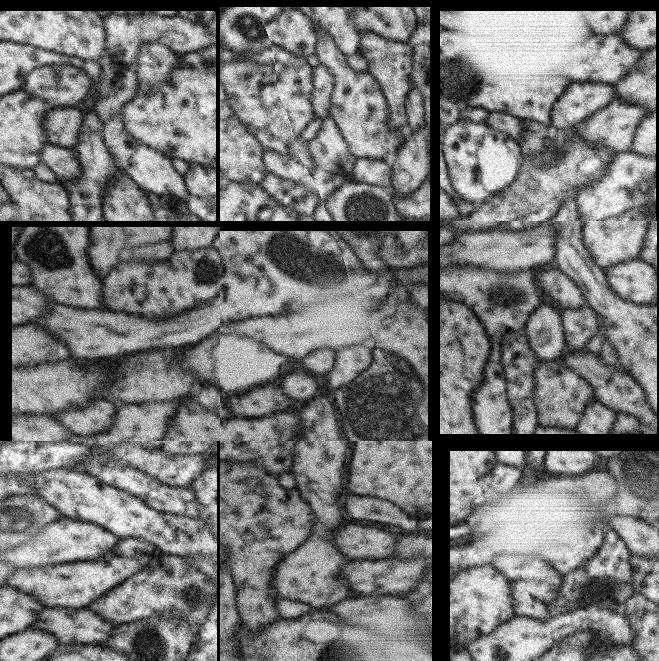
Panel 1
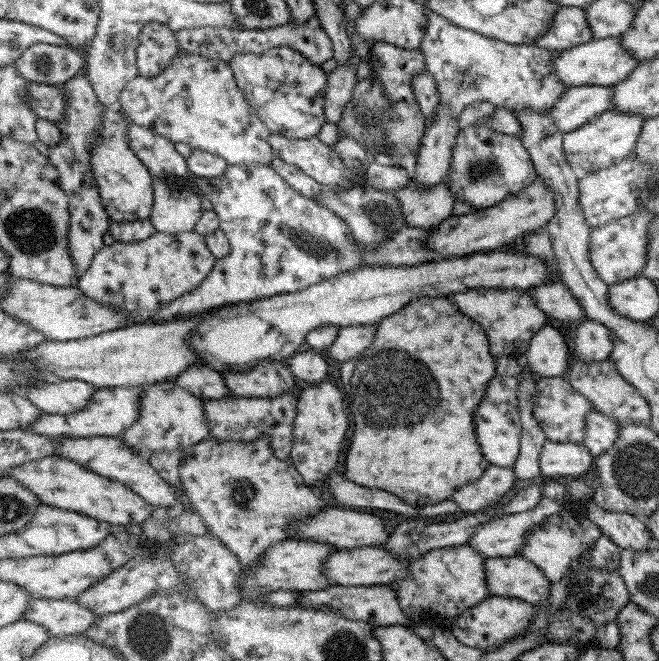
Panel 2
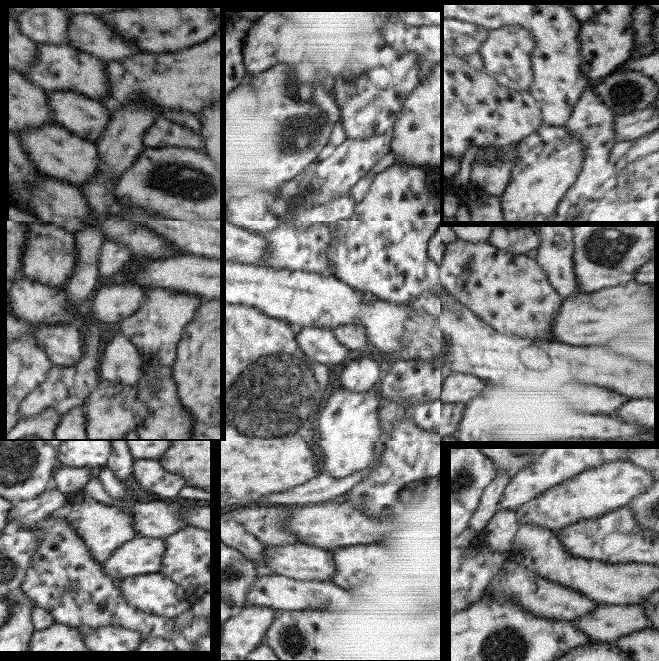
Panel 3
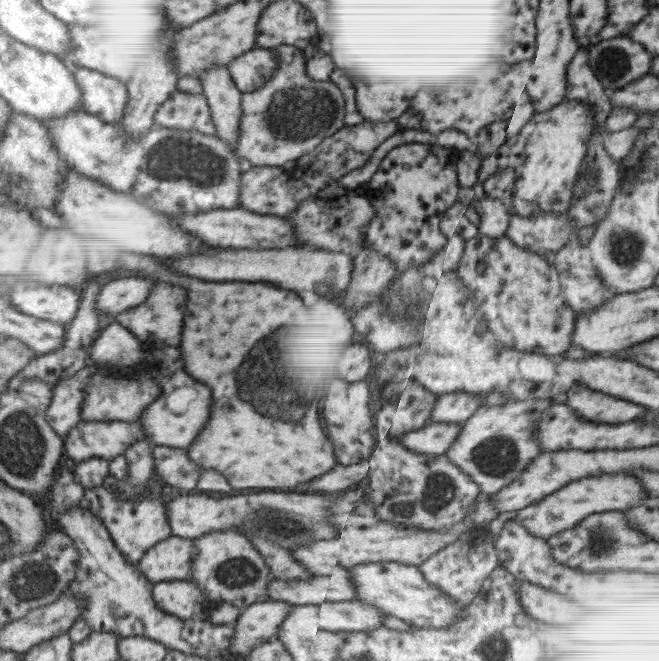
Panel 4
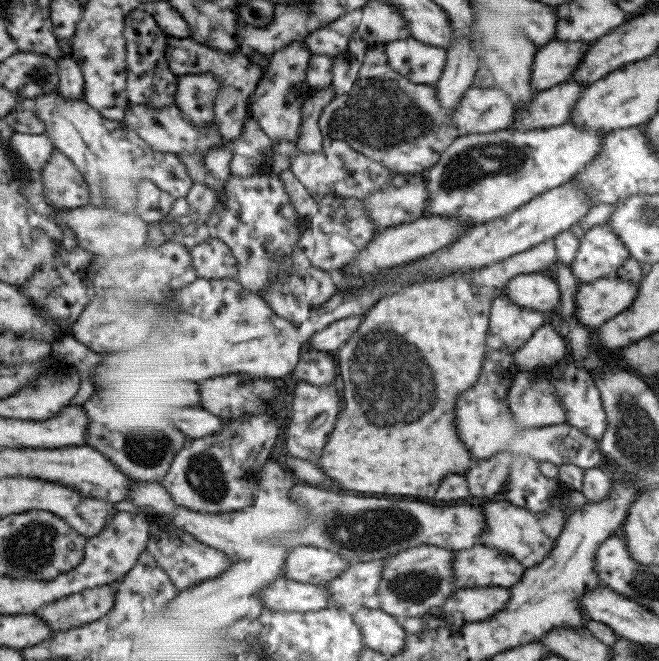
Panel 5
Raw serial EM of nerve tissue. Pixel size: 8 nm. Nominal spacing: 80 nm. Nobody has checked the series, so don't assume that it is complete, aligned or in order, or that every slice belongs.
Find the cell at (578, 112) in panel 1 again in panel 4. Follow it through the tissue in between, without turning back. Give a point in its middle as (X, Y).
(106, 98)

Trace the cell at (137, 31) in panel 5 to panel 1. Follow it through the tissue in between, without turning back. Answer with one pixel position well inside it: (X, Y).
(155, 62)

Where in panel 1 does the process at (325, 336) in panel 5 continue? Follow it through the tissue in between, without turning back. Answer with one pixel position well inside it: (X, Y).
(349, 361)

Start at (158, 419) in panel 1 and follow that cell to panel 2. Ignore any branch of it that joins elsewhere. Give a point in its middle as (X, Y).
(111, 411)

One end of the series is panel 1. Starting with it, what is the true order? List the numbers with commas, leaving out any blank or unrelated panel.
1, 2, 3, 4, 5

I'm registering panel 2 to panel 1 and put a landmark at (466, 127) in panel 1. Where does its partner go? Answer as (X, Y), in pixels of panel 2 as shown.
(475, 128)

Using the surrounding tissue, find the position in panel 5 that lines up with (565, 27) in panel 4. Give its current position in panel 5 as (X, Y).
(87, 37)

